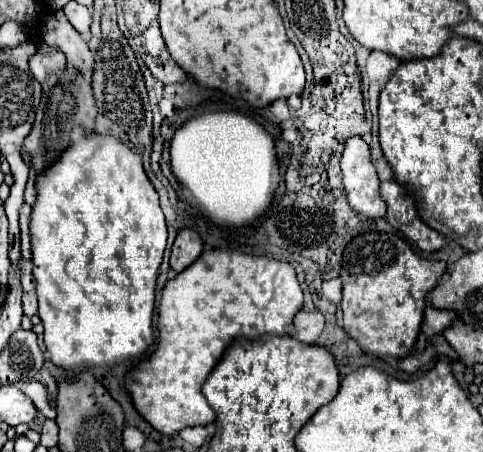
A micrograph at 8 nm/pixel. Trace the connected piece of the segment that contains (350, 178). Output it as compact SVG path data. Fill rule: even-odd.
M355 135L347 139L341 157L341 171L349 205L369 219L385 217L387 207L379 193L381 181L371 163L371 149L363 137Z

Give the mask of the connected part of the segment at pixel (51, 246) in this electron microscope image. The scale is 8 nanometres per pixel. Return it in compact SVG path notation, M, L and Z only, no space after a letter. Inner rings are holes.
M73 131L71 135L73 139L73 147L69 147L69 151L65 151L65 155L61 155L61 159L57 159L57 163L53 163L53 167L47 167L37 179L35 179L35 191L37 191L37 199L35 199L35 205L33 205L33 211L31 211L31 263L33 263L33 275L35 275L35 281L37 281L37 295L39 295L39 317L43 321L43 327L45 327L45 345L47 345L47 355L49 359L57 365L57 367L63 367L67 371L81 371L81 369L89 369L89 367L111 367L115 365L117 361L123 361L123 359L137 359L141 357L151 345L153 345L153 309L155 309L155 277L157 277L157 269L161 265L161 259L163 259L163 251L165 251L165 243L167 243L167 225L165 225L165 215L159 207L159 195L153 187L153 183L149 181L145 169L143 169L143 161L141 161L141 155L133 149L129 149L127 145L123 145L121 139L113 137L113 135L99 135L99 133L89 133L85 135L85 131Z

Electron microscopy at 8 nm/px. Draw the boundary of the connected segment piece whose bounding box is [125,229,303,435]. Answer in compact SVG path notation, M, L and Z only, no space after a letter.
M181 229L171 249L171 269L177 275L165 283L159 303L157 349L147 359L141 359L135 367L131 367L129 373L125 375L125 389L129 391L135 409L139 411L141 417L145 417L145 421L151 423L153 429L165 435L175 435L183 427L213 423L215 411L201 393L201 387L207 375L219 363L229 343L235 337L261 337L265 333L287 335L287 327L293 323L295 313L303 305L301 285L295 277L295 269L287 261L253 257L229 249L213 249L205 253L201 251L203 251L201 237L193 229Z

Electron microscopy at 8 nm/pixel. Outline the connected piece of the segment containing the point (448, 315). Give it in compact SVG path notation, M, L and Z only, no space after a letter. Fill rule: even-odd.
M427 305L421 331L427 337L433 337L437 333L443 333L443 329L449 327L455 319L457 319L457 315L453 315L453 311L441 311L441 309L433 309L431 305Z

